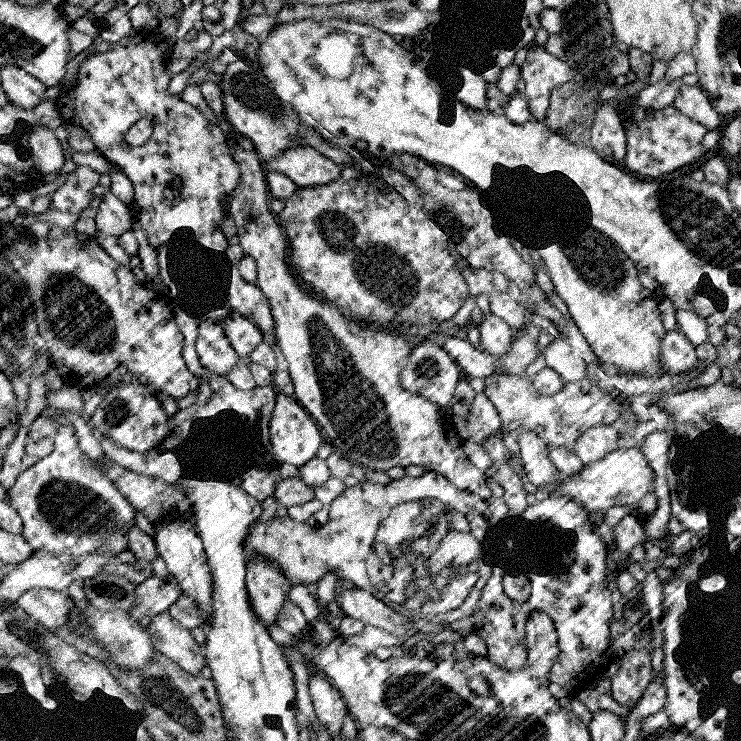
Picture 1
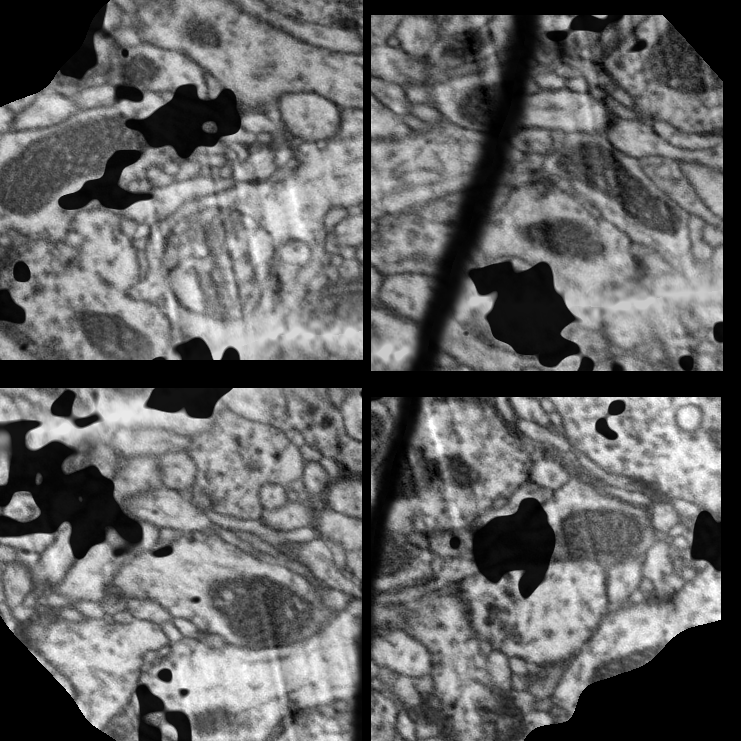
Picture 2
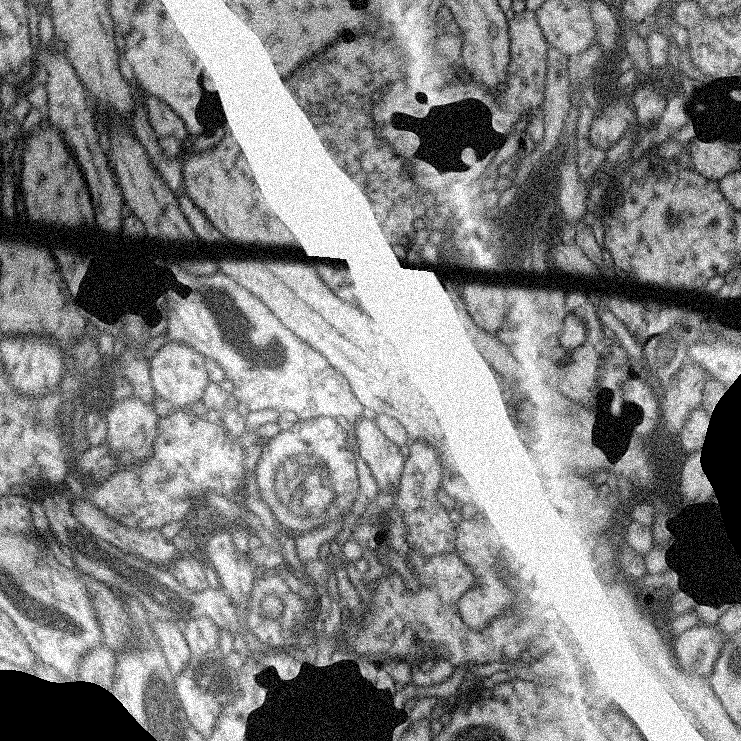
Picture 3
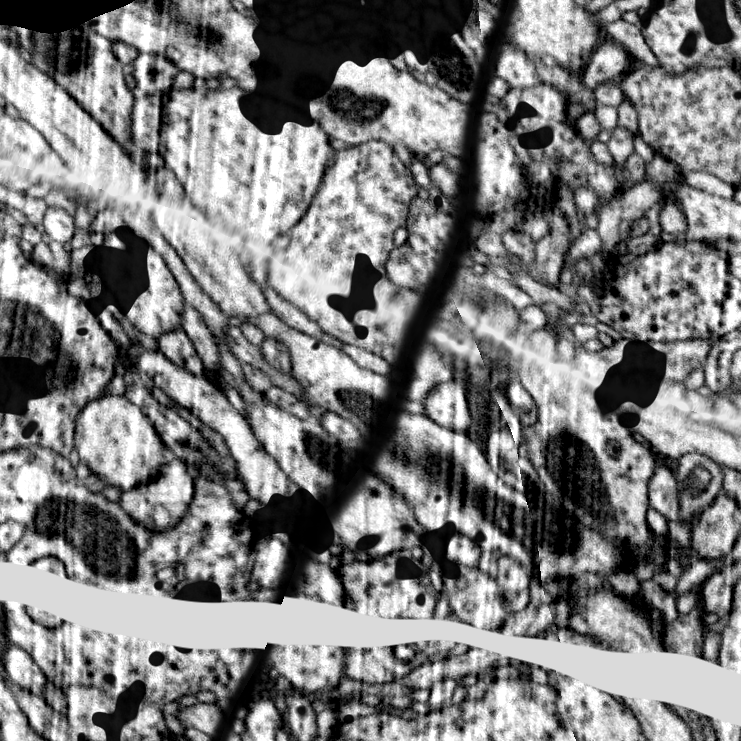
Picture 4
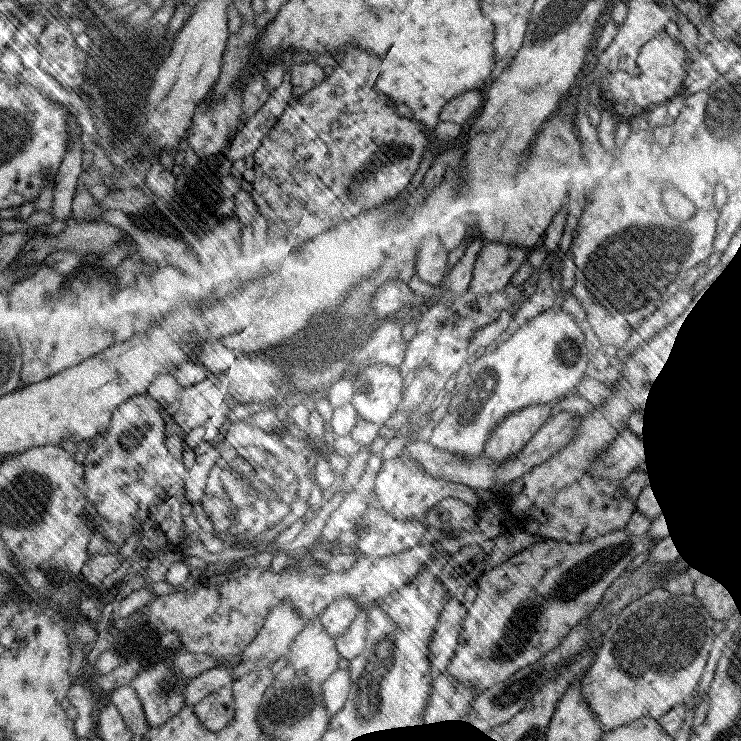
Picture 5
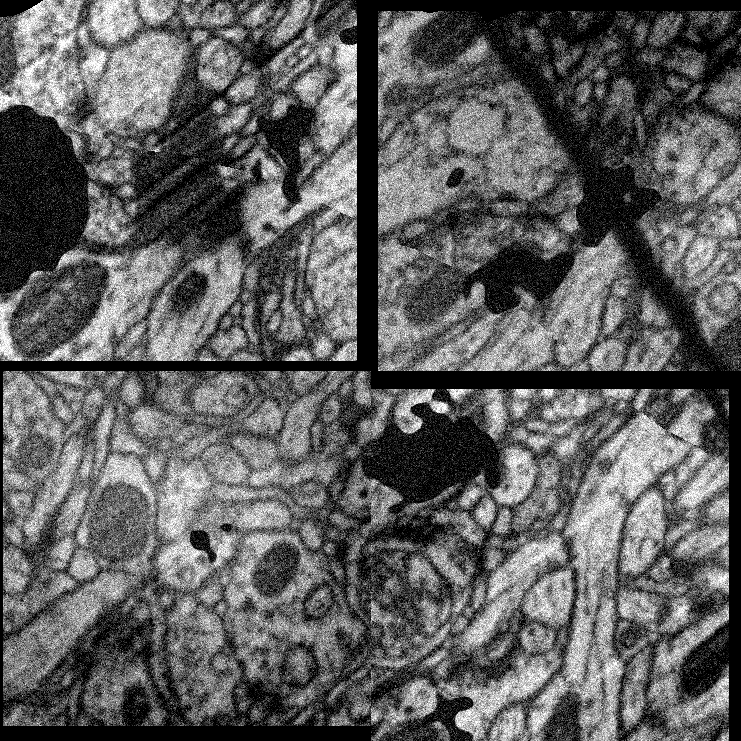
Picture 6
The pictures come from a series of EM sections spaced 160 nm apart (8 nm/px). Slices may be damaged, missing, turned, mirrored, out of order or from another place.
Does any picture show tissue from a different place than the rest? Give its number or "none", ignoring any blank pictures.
none

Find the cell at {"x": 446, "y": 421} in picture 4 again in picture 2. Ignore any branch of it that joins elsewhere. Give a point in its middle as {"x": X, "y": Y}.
{"x": 351, "y": 496}

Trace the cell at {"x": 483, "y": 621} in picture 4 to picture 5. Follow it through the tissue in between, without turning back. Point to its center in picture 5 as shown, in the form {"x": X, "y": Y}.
{"x": 214, "y": 397}

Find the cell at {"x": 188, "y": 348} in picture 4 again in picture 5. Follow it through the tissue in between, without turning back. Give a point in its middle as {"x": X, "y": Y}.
{"x": 497, "y": 264}

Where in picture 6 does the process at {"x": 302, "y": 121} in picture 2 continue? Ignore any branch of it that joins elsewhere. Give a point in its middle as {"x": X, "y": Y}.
{"x": 551, "y": 602}

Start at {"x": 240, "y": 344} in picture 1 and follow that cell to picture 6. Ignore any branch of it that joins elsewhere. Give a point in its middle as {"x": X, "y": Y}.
{"x": 607, "y": 358}

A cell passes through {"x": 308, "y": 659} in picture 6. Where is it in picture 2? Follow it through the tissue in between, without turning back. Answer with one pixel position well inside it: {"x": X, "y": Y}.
{"x": 37, "y": 180}

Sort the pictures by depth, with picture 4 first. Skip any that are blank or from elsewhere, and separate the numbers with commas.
4, 3, 5, 6, 1, 2

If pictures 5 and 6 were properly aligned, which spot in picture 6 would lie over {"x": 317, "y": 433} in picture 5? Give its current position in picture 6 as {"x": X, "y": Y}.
{"x": 455, "y": 534}

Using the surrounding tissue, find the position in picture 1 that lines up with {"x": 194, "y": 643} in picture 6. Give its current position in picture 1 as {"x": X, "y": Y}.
{"x": 636, "y": 606}

